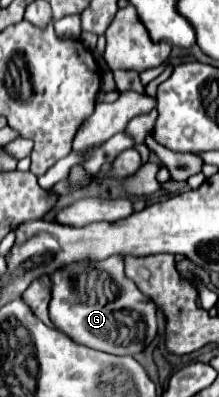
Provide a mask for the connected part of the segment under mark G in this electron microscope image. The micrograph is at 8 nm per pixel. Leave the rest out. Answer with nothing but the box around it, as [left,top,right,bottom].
[50,255,158,355]

